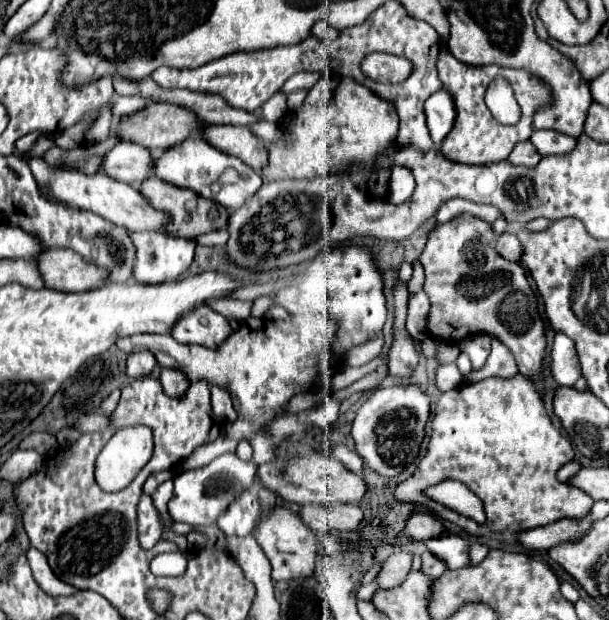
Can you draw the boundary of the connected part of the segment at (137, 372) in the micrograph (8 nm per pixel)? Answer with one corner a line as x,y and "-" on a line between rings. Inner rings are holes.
139,351
139,353
131,353
127,357
127,363
125,363
125,373
127,377
131,379
137,379
137,377
145,377
151,373
151,369
155,367
155,357
149,353
149,351

